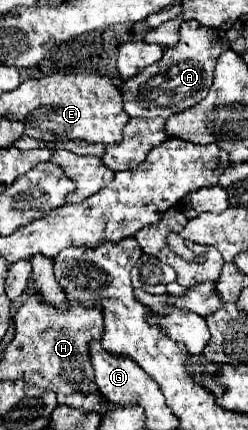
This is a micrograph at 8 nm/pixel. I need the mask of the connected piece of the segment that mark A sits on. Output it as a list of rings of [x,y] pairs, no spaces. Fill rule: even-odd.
[[[188,21],[180,27],[180,41],[174,47],[164,49],[164,57],[160,63],[146,67],[140,75],[122,83],[122,99],[124,111],[130,117],[140,119],[168,119],[174,113],[180,113],[196,103],[200,103],[212,85],[212,73],[220,53],[228,49],[228,39],[224,33],[216,33],[212,37],[212,29],[204,27],[202,23]]]

